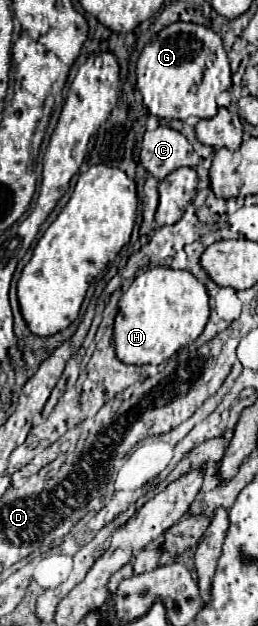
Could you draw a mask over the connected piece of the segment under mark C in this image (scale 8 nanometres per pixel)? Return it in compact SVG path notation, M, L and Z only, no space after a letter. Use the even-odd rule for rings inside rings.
M158 126L156 130L144 134L140 164L150 176L164 180L170 172L182 166L194 168L198 164L198 154L180 132L168 126Z

